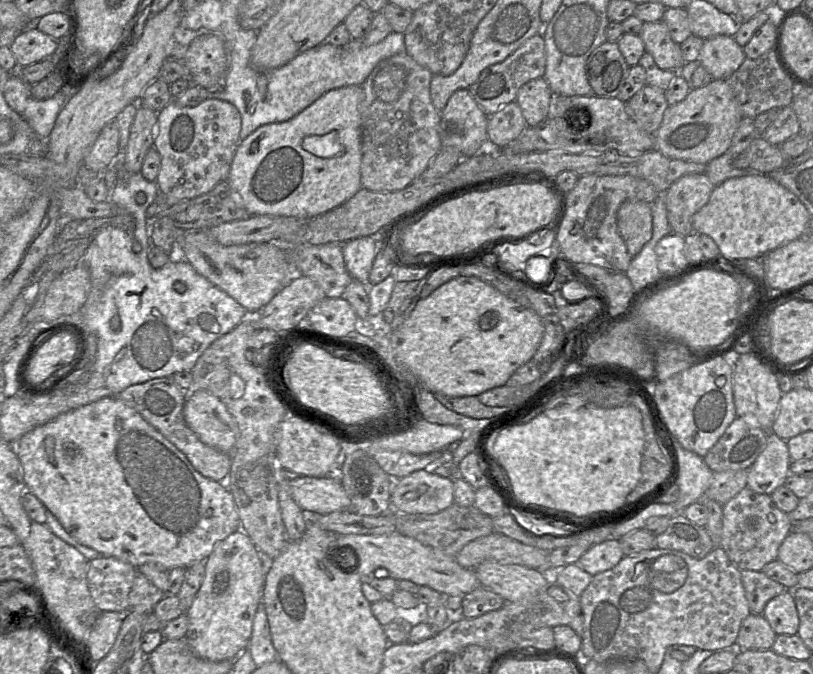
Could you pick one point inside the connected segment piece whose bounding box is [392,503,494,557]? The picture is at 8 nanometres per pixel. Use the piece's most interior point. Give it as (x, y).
(449, 530)

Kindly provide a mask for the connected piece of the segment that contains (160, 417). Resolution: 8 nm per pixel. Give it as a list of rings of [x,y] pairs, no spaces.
[[[171,377],[156,378],[127,387],[117,397],[135,409],[150,425],[174,444],[204,477],[225,482],[231,467],[231,454],[204,444],[184,419],[183,409],[190,392],[180,389]]]

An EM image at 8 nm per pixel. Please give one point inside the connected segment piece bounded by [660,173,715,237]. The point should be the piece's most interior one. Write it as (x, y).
(690, 192)

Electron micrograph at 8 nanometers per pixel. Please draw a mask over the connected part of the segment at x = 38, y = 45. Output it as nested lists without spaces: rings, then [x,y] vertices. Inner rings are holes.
[[[32,25],[16,37],[10,49],[18,67],[26,67],[50,58],[57,46],[57,40]]]

